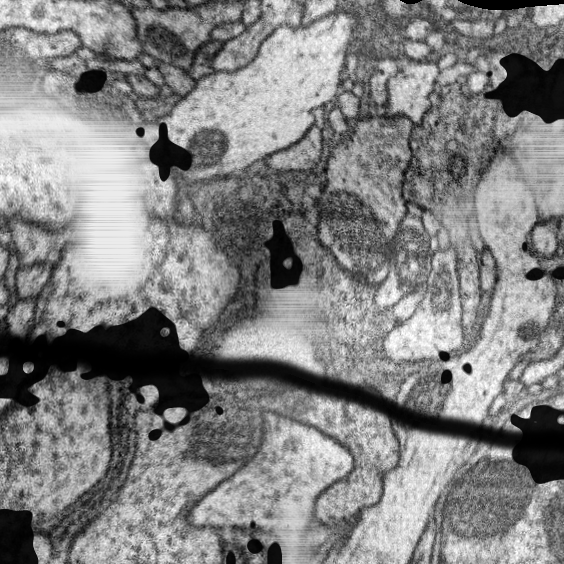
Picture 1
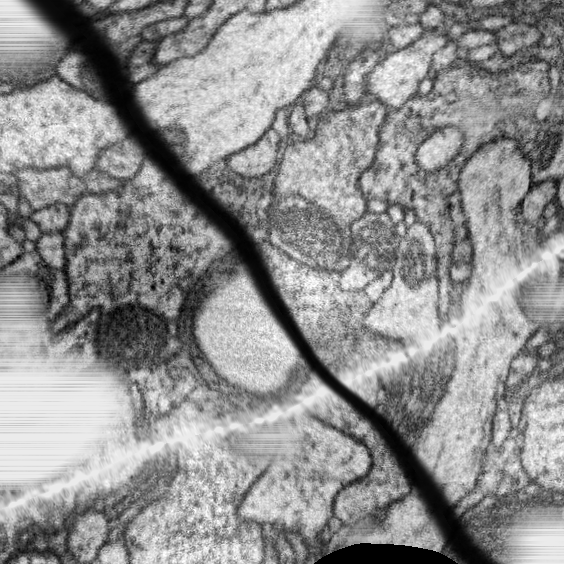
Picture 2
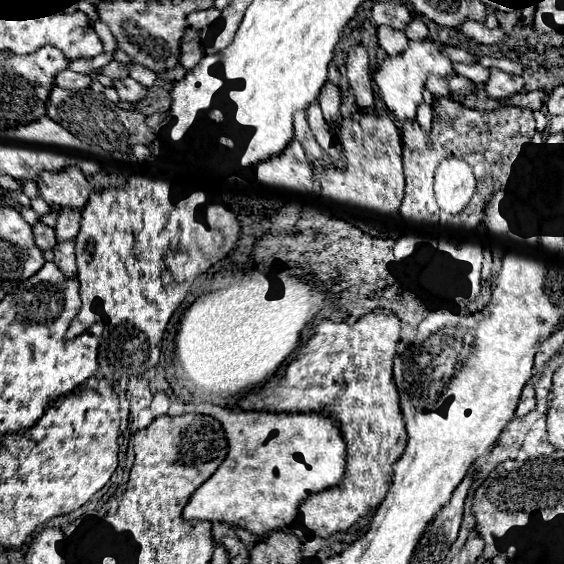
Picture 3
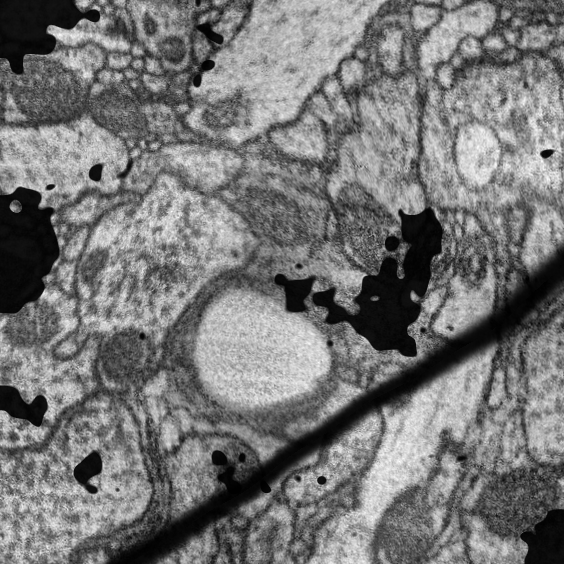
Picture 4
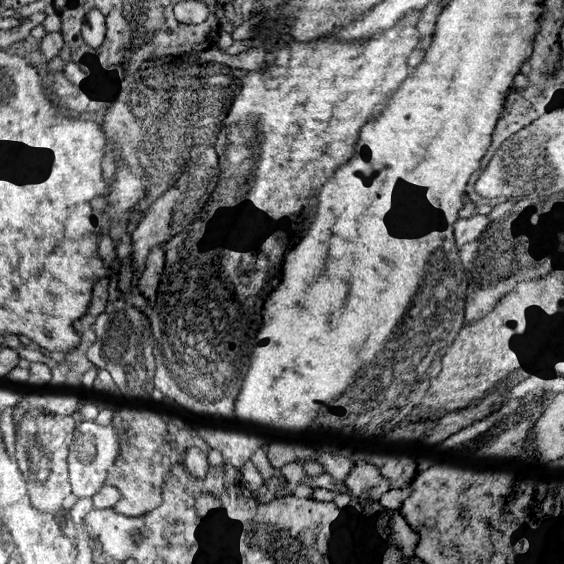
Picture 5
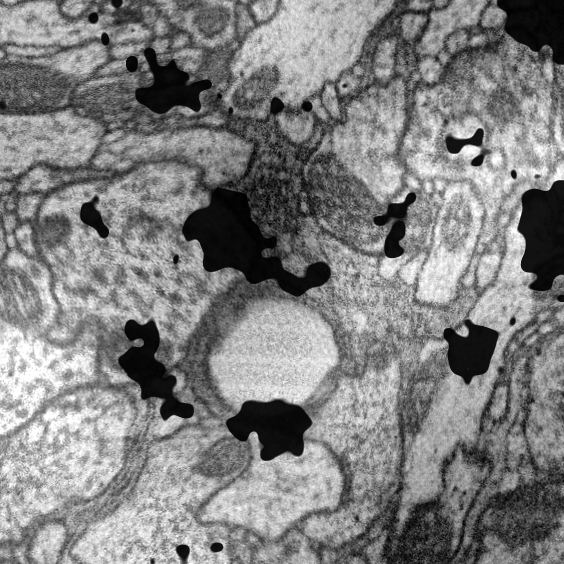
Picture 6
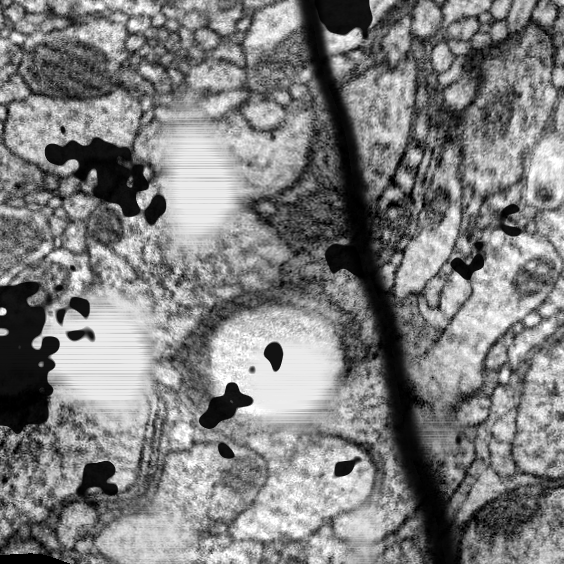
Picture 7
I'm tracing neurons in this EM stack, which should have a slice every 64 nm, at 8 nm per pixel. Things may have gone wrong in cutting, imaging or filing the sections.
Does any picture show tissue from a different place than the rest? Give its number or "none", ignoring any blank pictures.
5

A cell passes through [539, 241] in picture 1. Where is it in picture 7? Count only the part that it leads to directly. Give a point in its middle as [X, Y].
[554, 170]

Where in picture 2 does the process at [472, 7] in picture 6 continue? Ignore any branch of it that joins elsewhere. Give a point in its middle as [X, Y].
[397, 75]

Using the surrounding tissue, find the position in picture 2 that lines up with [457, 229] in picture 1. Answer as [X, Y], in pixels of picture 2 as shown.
[429, 214]

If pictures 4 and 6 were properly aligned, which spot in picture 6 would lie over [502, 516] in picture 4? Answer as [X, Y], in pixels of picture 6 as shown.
[507, 528]

